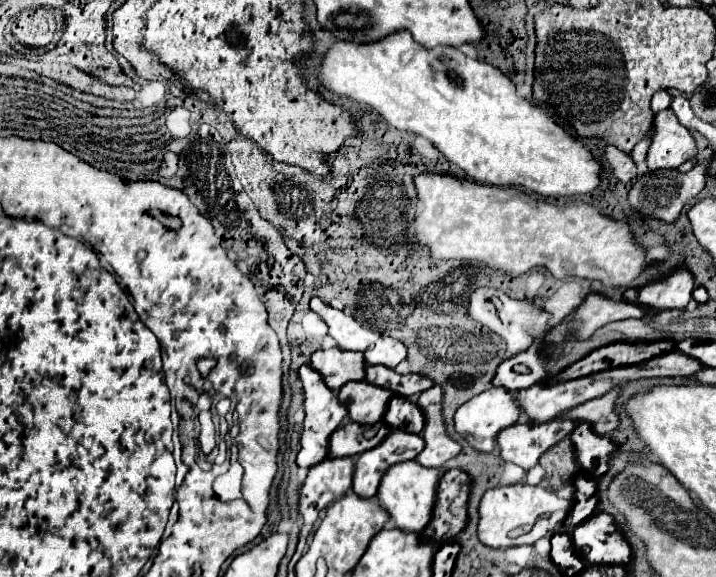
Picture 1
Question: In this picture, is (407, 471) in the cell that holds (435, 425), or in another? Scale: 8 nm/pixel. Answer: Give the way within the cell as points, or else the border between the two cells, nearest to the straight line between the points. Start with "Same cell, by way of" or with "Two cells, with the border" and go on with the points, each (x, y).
Two cells, with the border (416, 459), (416, 462), (419, 462), (422, 466), (425, 466), (426, 468), (440, 469)

